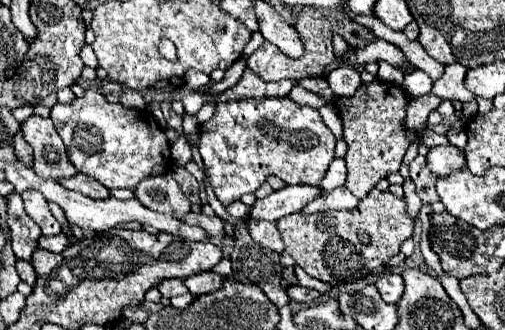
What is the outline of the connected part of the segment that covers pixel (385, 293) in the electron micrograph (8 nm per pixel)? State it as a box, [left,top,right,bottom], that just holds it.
[374,273,404,303]

